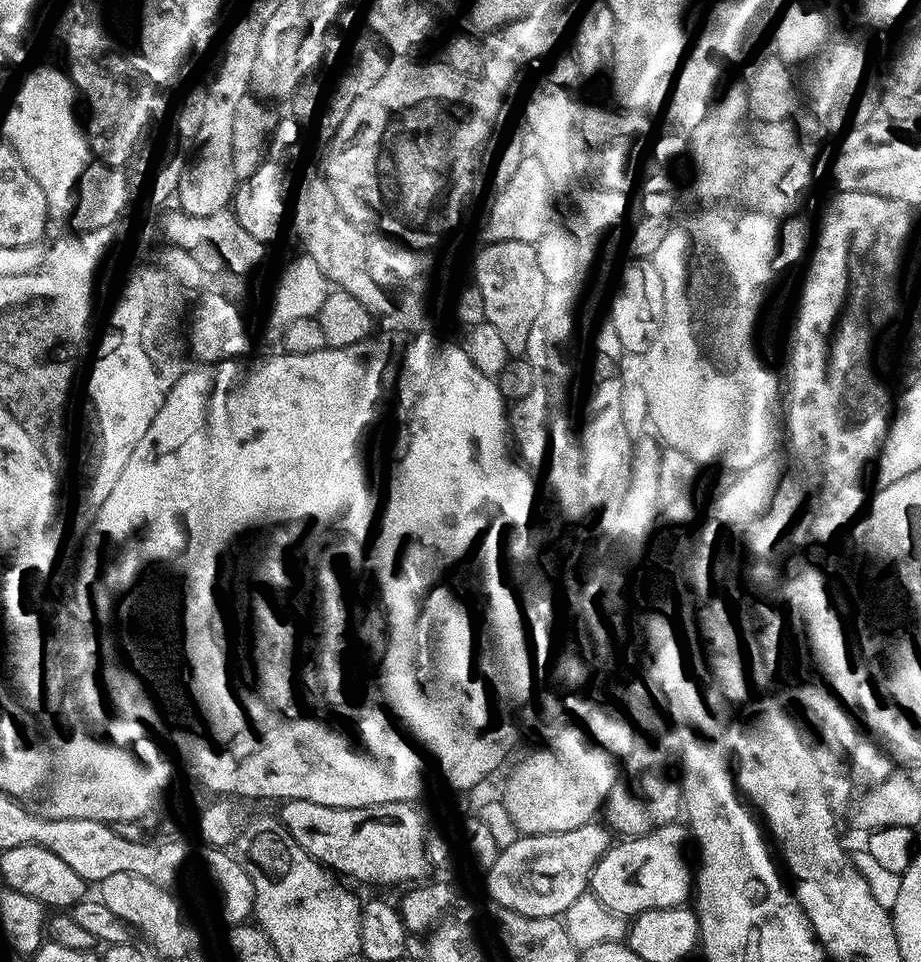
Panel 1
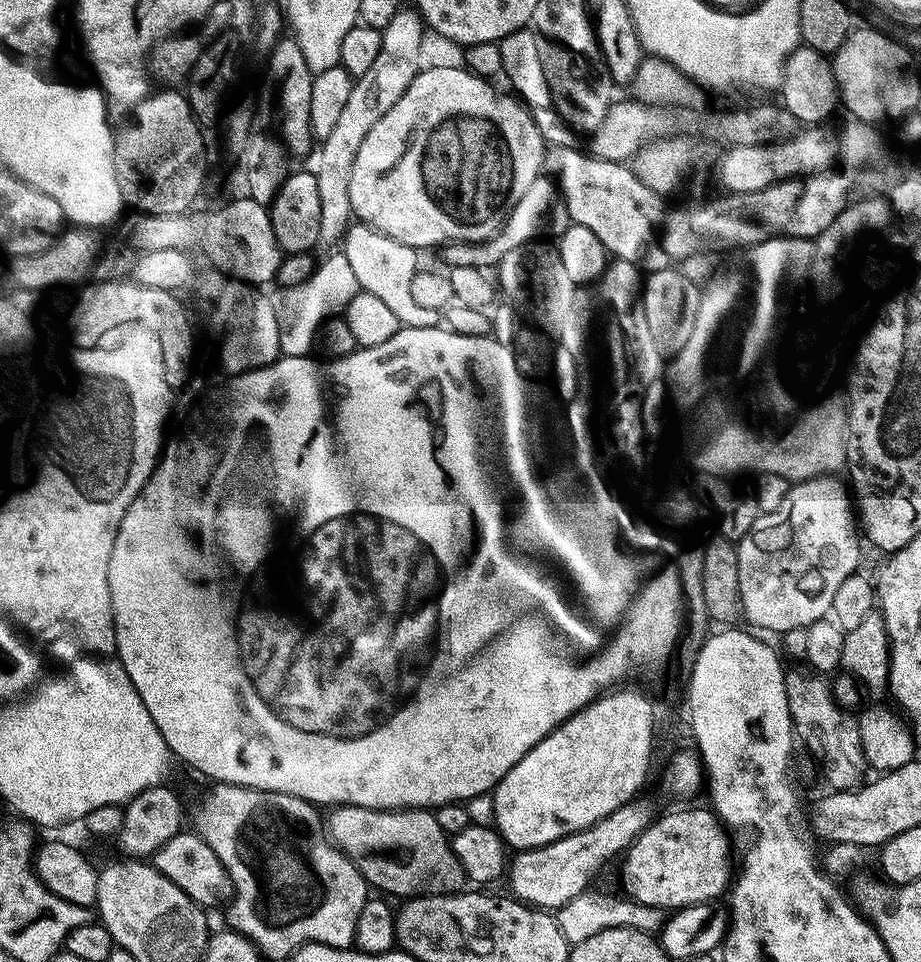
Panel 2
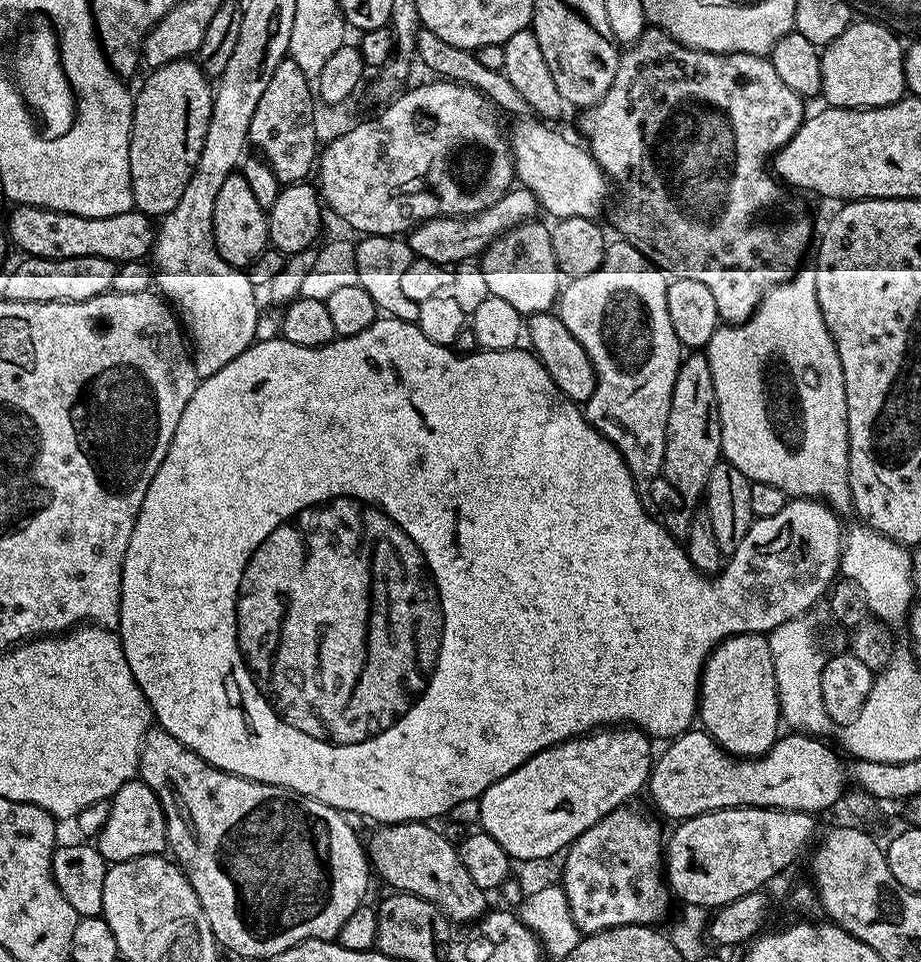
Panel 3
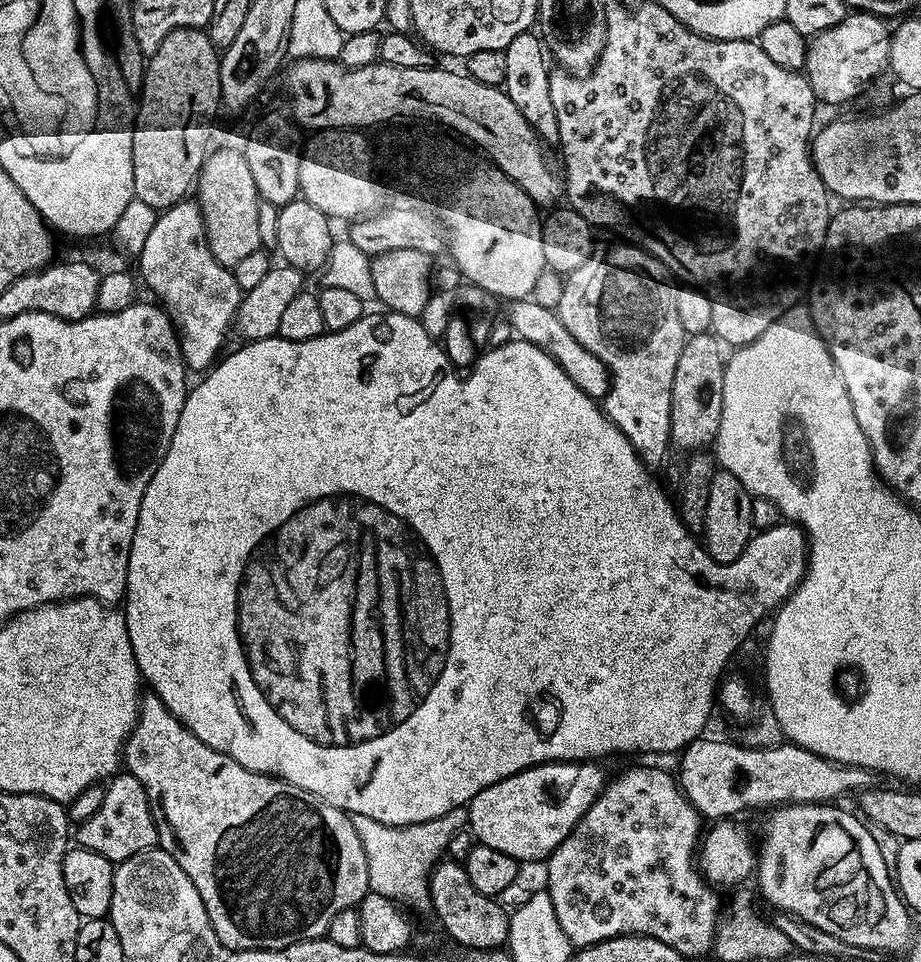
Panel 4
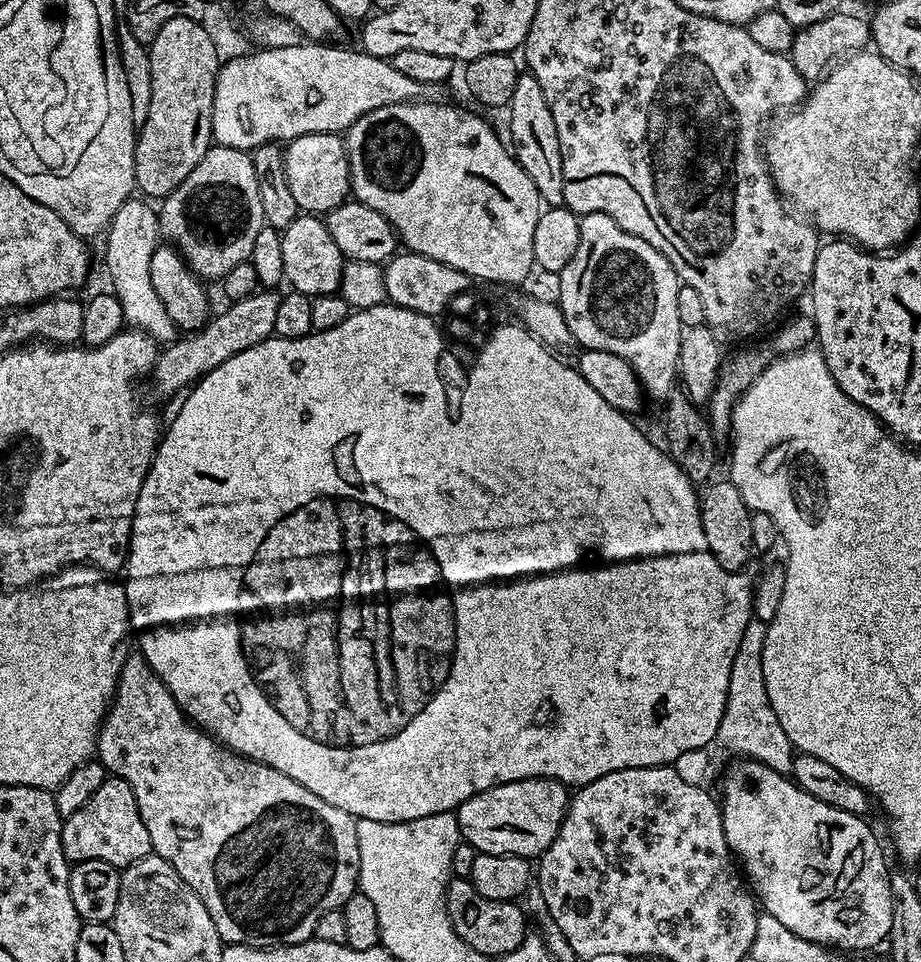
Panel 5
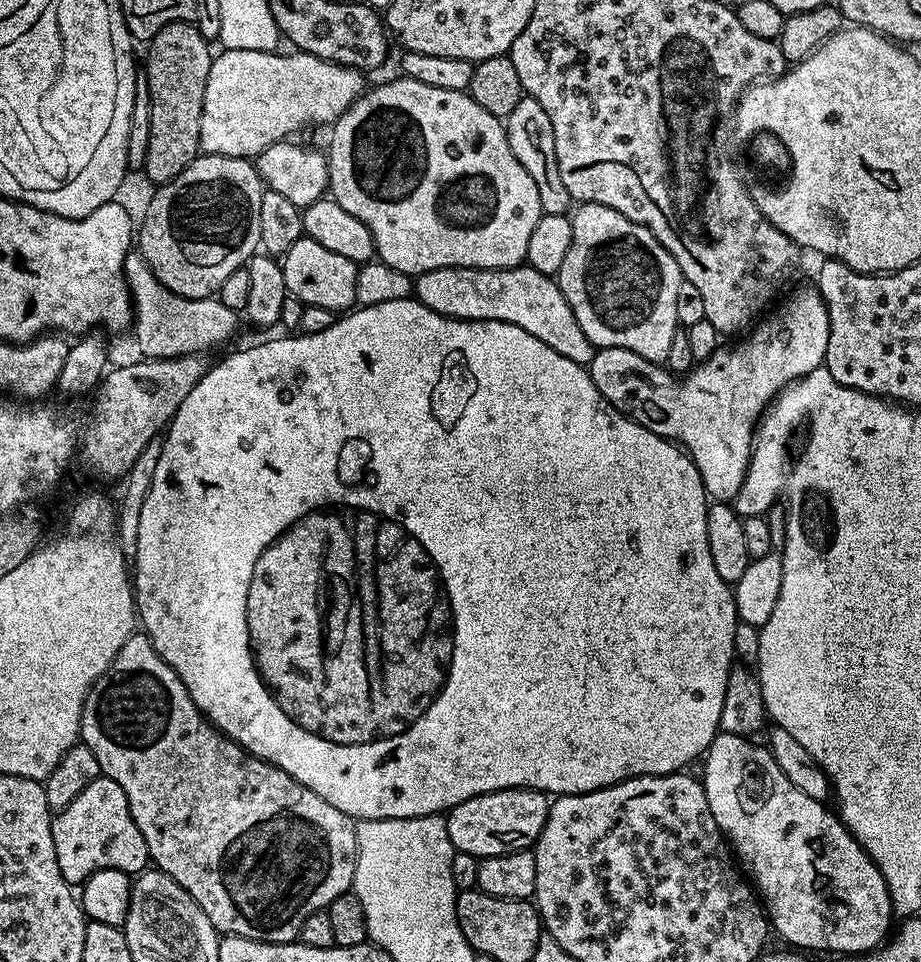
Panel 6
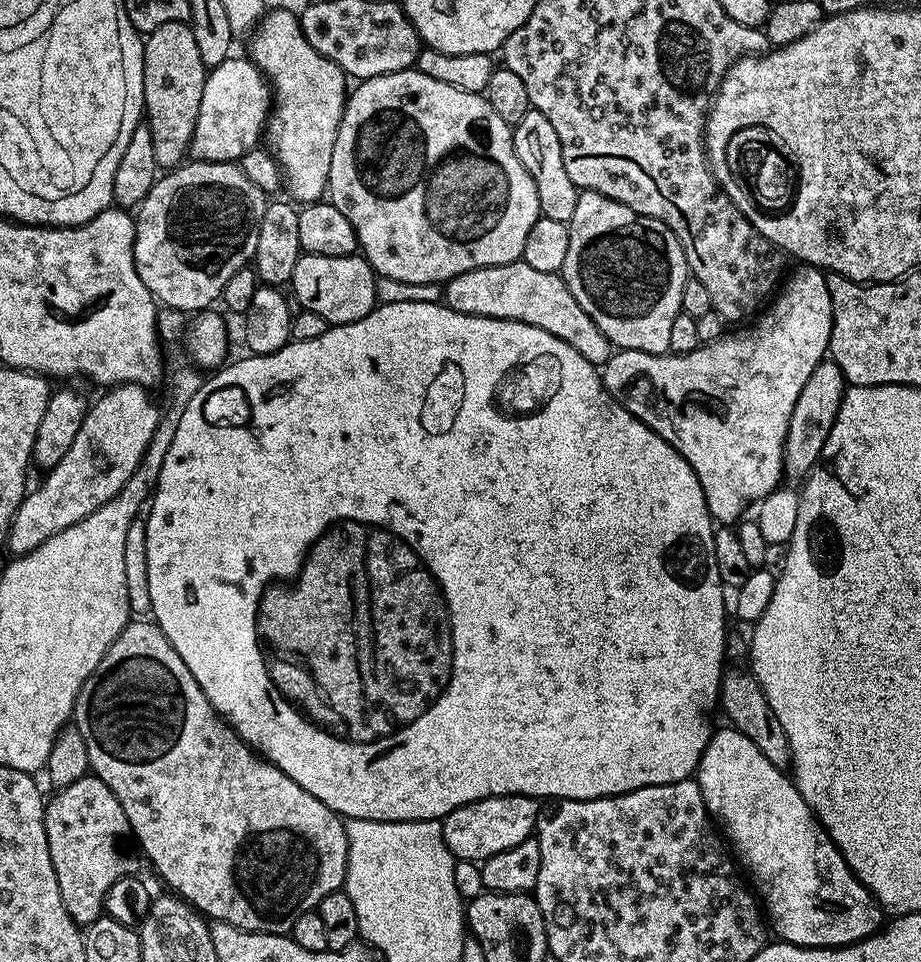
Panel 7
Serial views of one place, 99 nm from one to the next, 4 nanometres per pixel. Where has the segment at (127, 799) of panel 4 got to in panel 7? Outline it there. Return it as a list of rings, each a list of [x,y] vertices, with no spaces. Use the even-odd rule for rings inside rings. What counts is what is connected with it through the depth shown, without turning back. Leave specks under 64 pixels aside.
[[[95,774],[84,775],[59,789],[55,794],[57,796],[47,801],[44,810],[50,862],[54,866],[54,874],[58,874],[58,890],[62,894],[62,902],[66,902],[66,910],[76,924],[87,926],[100,919],[110,886],[114,886],[114,882],[137,871],[136,860],[132,857],[132,848],[134,852],[134,844],[130,839],[132,828],[128,825],[126,810],[122,810],[118,798],[106,786],[106,782],[99,780]]]

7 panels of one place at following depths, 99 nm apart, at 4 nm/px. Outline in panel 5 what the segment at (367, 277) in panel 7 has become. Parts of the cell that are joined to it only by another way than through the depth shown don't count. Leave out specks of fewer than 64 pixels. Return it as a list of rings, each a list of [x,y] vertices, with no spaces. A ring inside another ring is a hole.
[[[301,214],[280,232],[284,279],[295,291],[307,296],[321,296],[331,292],[339,293],[344,255],[338,250],[334,238],[330,238],[327,223],[319,215]]]

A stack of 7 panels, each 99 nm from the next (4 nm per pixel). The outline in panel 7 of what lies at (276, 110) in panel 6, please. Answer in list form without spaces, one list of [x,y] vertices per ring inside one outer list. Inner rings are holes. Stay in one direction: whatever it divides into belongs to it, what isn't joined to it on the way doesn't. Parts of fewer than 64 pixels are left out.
[[[236,59],[222,61],[204,77],[202,106],[198,106],[198,122],[194,126],[190,149],[193,161],[236,162],[261,143],[270,111],[270,85],[251,59]]]

